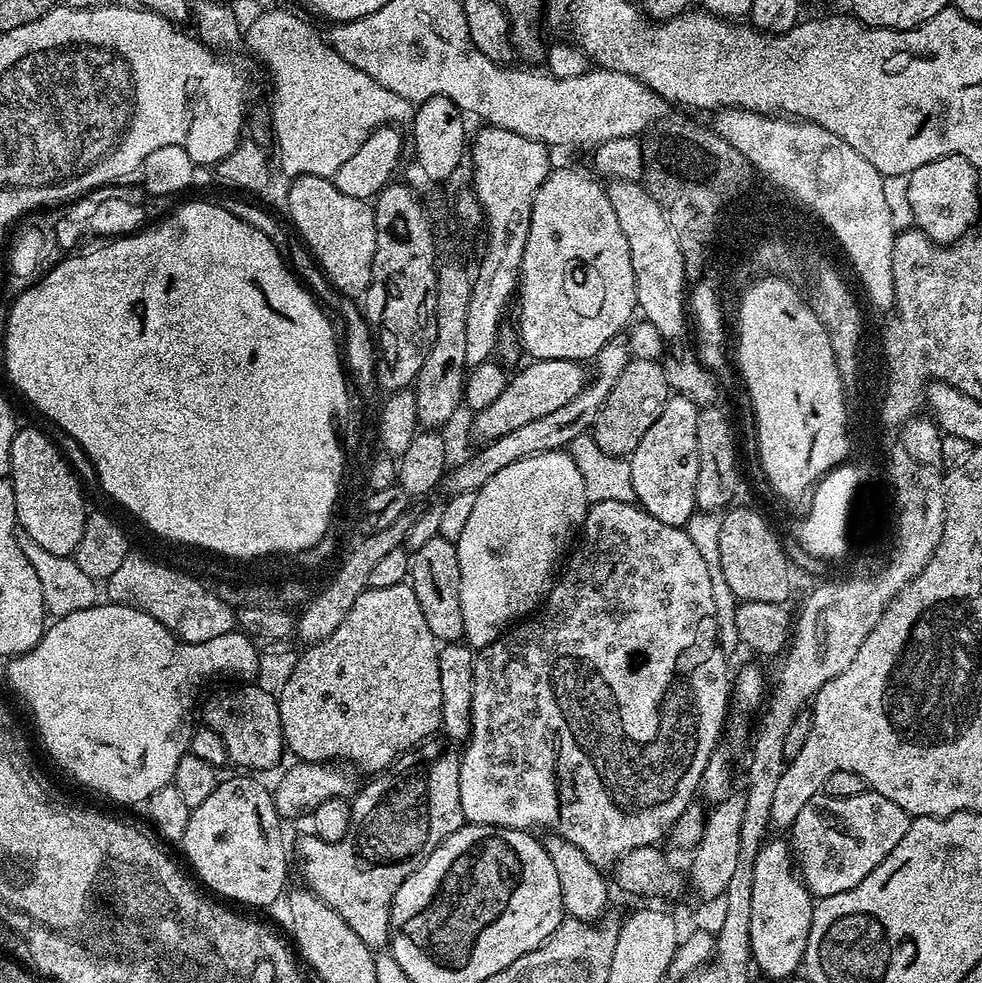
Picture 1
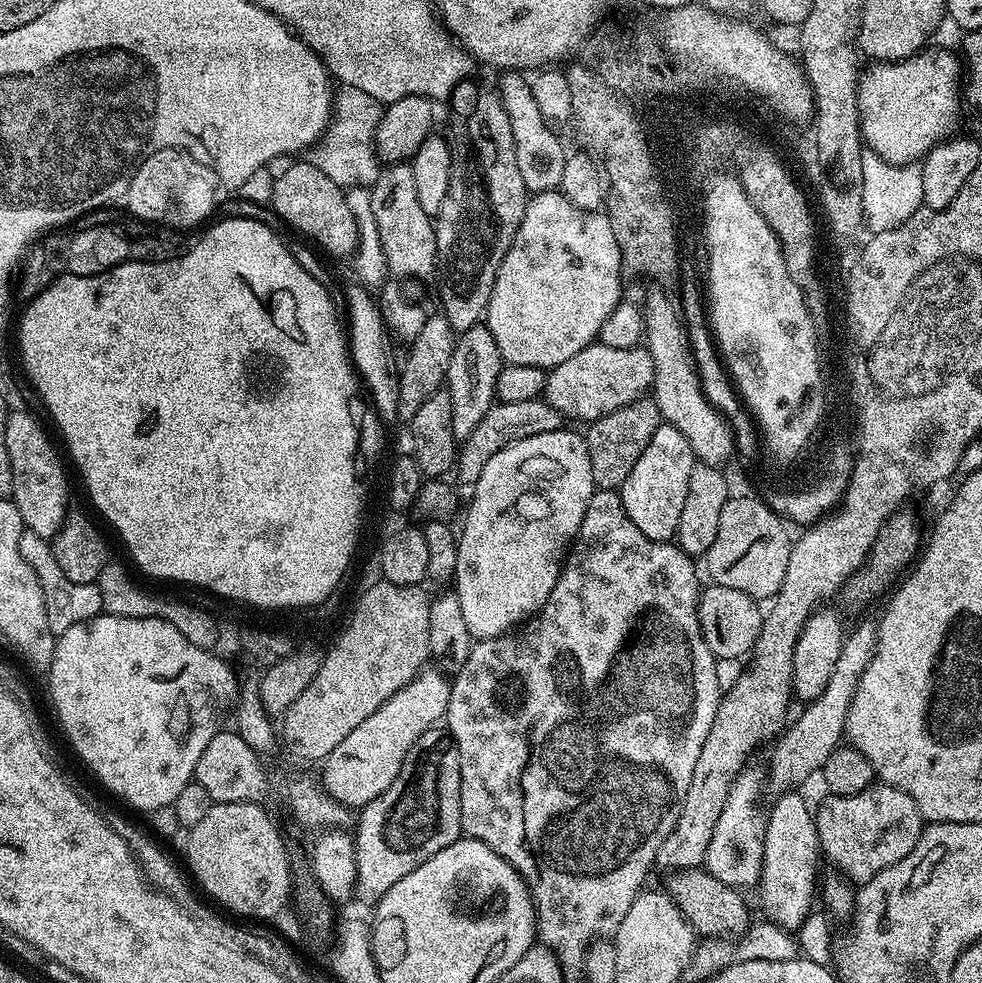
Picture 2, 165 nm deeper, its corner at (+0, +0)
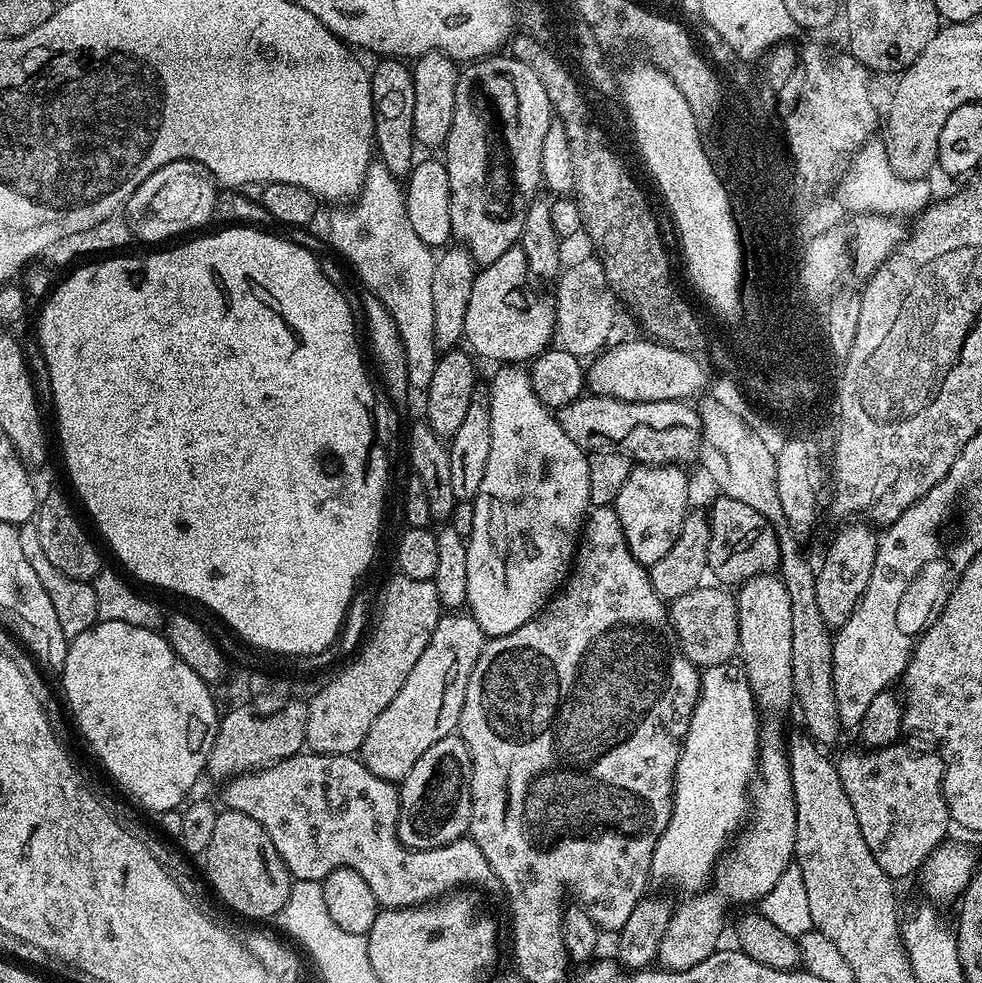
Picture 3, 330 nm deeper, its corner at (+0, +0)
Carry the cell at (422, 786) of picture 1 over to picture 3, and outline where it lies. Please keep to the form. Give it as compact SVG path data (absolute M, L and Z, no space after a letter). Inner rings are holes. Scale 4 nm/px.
M459 734L434 742L414 770L399 785L400 817L396 833L408 848L426 850L455 844L472 826L472 759L466 742Z

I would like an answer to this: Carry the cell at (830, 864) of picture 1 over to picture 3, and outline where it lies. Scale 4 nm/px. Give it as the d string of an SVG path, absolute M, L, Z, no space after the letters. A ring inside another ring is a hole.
M900 747L848 752L838 760L840 781L850 798L850 806L854 806L854 814L858 818L862 838L866 838L866 846L870 846L870 854L874 854L874 862L878 862L878 866L882 866L885 874L896 882L900 882L903 876L915 877L933 850L945 843L947 836L944 835L947 834L948 828L950 829L948 803L942 787L944 761L933 753L931 756L928 752L916 753Z

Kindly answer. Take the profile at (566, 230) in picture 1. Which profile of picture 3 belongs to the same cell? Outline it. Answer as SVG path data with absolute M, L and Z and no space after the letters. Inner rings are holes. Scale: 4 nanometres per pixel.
M519 246L506 250L502 258L483 265L477 271L464 323L464 340L477 357L485 356L488 360L500 360L496 362L516 366L524 362L520 360L535 360L553 343L556 332L553 301L528 288L528 280L528 259Z

